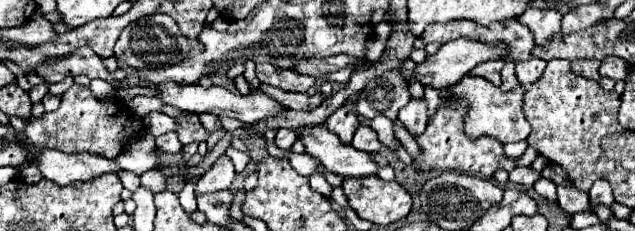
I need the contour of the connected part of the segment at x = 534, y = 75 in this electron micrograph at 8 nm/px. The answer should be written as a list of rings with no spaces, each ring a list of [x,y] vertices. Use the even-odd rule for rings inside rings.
[[[531,55],[529,61],[517,63],[515,75],[517,75],[517,79],[519,79],[521,85],[531,85],[531,83],[535,83],[541,77],[541,73],[545,71],[545,67],[547,67],[547,61],[537,59],[535,55]]]

